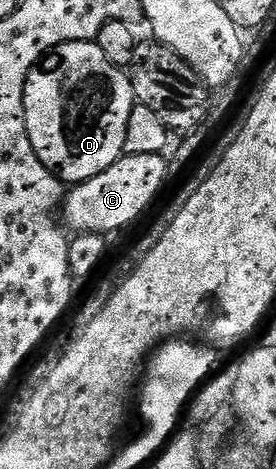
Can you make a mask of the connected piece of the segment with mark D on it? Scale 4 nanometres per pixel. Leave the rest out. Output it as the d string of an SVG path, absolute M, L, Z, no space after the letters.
M95 41L88 43L64 43L59 49L61 60L54 71L35 69L25 86L25 124L27 137L43 165L66 185L86 183L91 177L99 177L115 161L125 154L127 121L131 121L131 109L135 105L132 78L103 54Z

